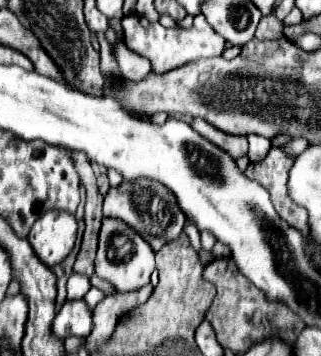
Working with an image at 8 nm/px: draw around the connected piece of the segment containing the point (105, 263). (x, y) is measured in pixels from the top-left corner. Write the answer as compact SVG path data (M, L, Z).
M105 218L99 232L99 250L95 258L95 274L103 280L115 284L119 292L135 290L149 284L149 276L155 270L155 252L153 248L127 224L121 220Z

